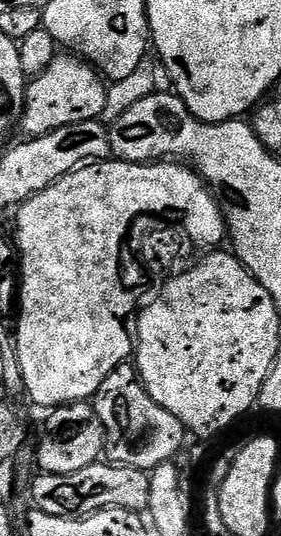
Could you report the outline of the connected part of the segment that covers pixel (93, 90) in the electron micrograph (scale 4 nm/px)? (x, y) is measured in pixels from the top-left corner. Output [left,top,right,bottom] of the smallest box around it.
[19,55,106,137]

